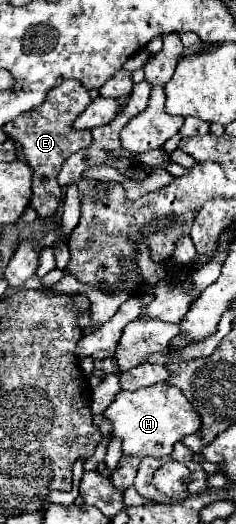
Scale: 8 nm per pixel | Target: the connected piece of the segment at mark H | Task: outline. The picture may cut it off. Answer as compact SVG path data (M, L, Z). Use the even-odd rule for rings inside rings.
M159 382L135 392L119 392L115 402L103 412L103 418L111 422L111 436L119 438L123 444L125 458L163 458L173 452L173 444L185 434L195 434L201 426L199 414L191 408L187 398L179 388Z

